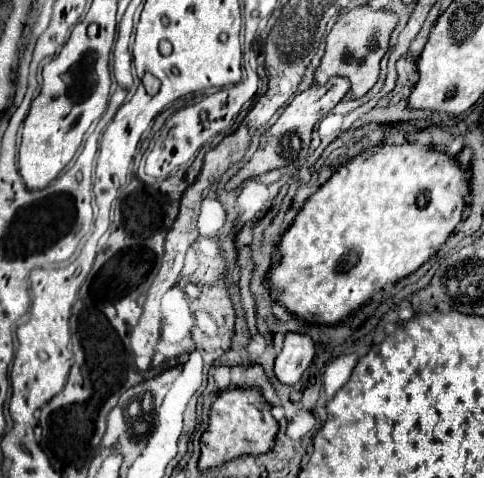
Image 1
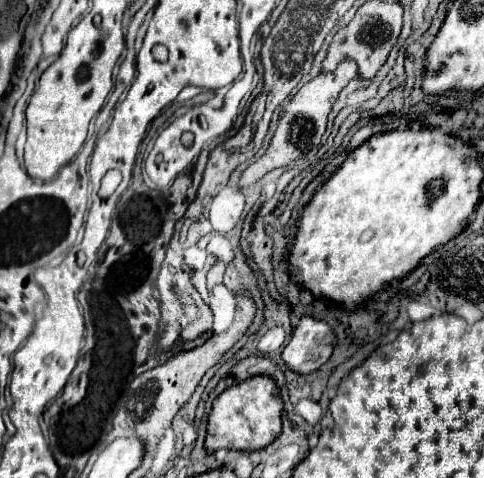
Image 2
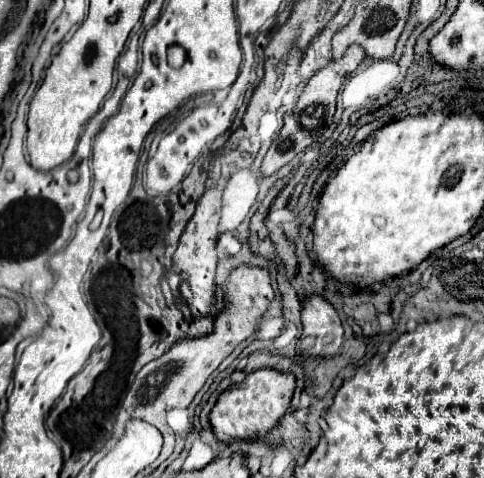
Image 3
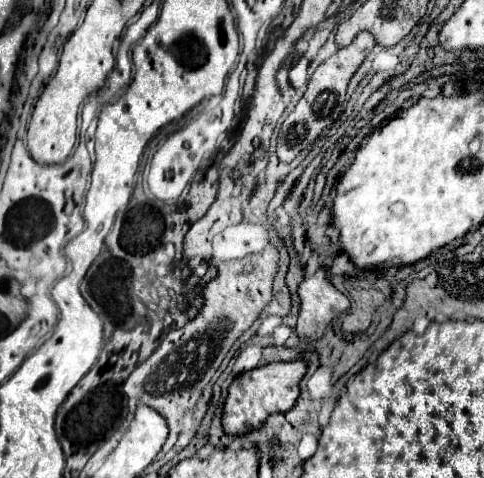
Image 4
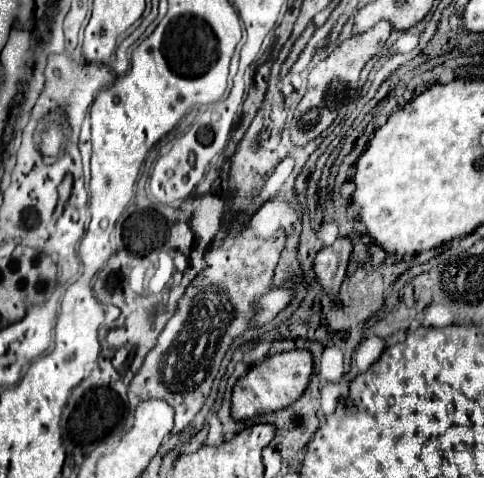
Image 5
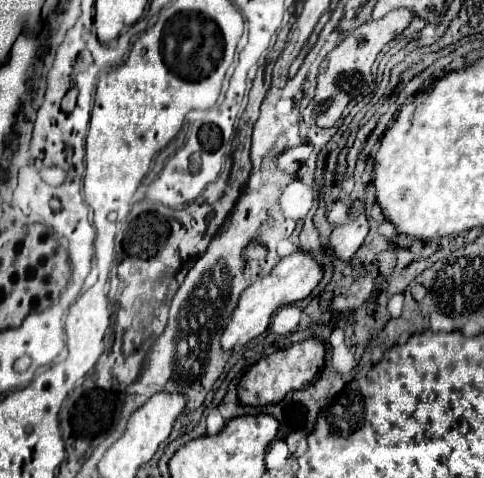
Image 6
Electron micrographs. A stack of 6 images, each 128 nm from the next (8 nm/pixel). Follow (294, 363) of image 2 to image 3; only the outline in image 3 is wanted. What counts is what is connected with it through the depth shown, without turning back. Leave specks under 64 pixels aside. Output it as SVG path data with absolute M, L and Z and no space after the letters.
M312 296L302 310L302 334L296 342L300 356L334 358L342 348L342 322L338 312L320 296Z

